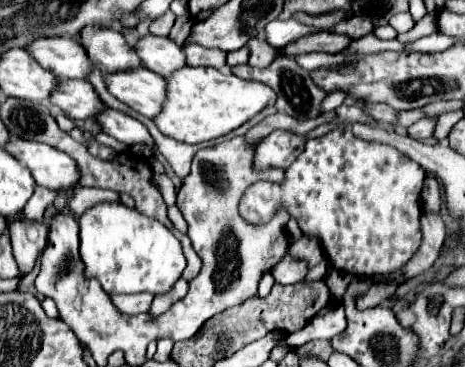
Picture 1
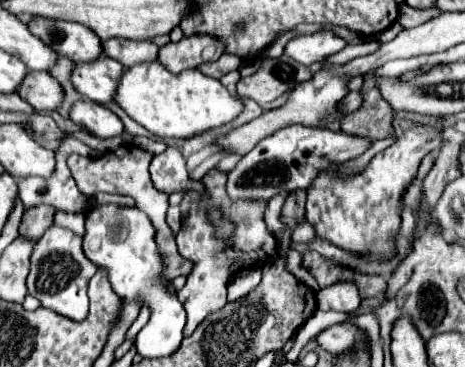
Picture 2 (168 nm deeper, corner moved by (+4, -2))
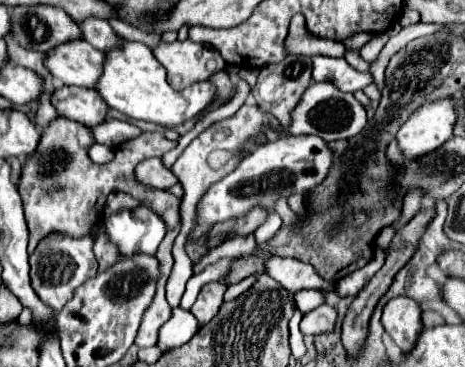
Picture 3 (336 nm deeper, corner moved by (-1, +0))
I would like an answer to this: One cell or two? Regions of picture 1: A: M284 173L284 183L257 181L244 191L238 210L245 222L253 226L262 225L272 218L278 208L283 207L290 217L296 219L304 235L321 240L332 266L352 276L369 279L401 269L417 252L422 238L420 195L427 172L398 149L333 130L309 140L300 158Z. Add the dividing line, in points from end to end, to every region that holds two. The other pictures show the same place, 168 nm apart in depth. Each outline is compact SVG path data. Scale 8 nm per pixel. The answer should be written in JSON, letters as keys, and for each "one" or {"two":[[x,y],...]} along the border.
{"A":"one"}

